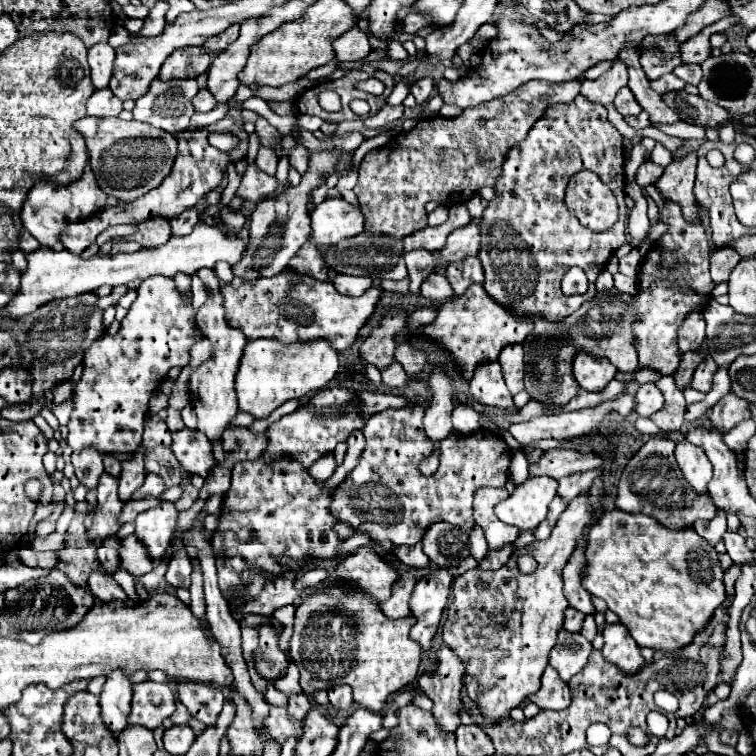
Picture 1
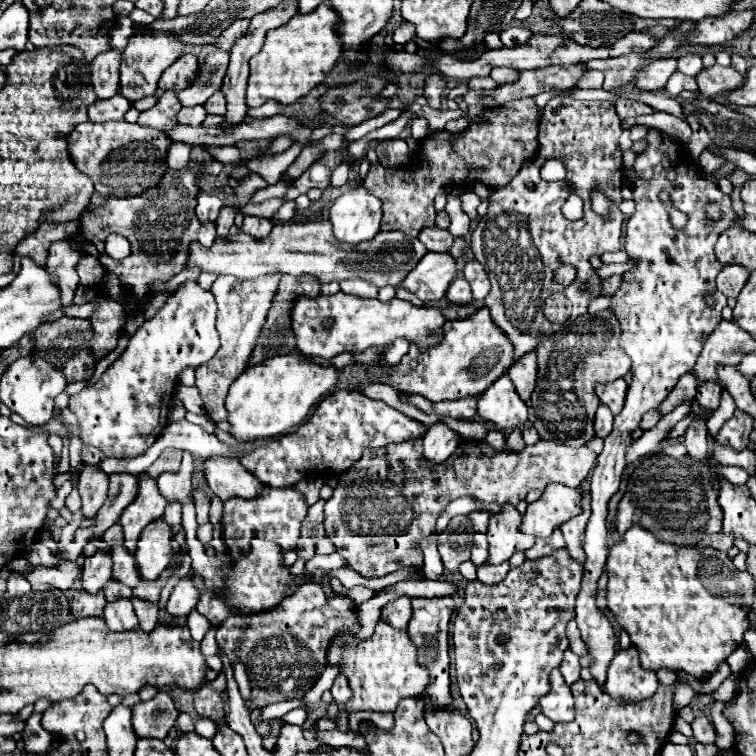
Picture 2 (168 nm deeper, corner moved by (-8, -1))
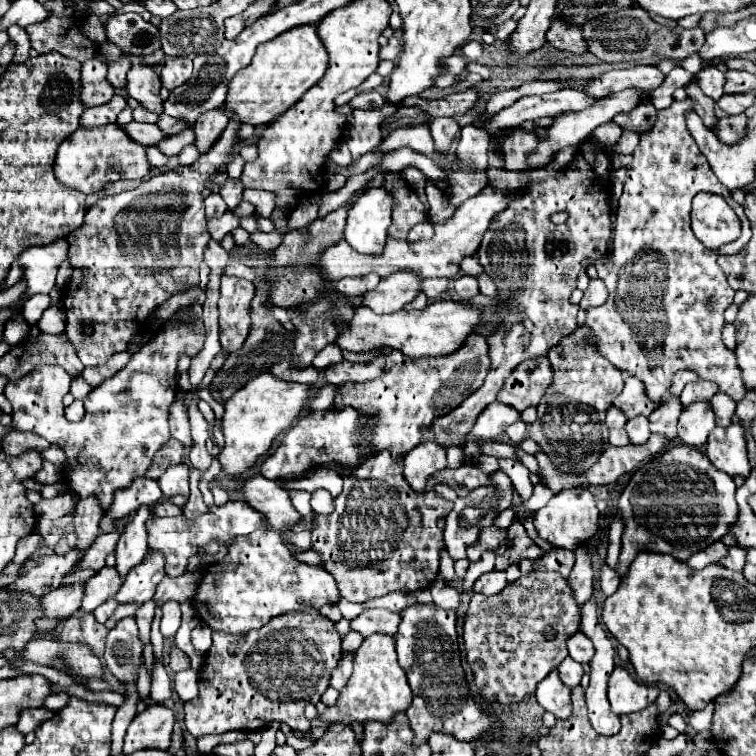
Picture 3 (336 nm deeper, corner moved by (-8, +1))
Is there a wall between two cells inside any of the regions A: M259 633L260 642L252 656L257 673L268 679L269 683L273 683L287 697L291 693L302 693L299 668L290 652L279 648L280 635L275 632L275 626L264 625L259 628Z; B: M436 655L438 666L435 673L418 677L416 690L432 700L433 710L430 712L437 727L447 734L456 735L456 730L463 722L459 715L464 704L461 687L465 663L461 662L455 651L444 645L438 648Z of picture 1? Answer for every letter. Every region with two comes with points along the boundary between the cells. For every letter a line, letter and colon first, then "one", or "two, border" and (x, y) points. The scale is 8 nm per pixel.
A: two, border (292, 660), (288, 664), (284, 675), (273, 683)
B: one

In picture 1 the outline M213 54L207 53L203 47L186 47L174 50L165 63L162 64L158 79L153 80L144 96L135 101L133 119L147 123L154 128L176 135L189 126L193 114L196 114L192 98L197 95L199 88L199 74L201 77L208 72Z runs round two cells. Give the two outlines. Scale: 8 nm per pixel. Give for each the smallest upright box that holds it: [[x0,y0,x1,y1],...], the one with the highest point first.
[[158,47,213,82],[132,79,199,134]]

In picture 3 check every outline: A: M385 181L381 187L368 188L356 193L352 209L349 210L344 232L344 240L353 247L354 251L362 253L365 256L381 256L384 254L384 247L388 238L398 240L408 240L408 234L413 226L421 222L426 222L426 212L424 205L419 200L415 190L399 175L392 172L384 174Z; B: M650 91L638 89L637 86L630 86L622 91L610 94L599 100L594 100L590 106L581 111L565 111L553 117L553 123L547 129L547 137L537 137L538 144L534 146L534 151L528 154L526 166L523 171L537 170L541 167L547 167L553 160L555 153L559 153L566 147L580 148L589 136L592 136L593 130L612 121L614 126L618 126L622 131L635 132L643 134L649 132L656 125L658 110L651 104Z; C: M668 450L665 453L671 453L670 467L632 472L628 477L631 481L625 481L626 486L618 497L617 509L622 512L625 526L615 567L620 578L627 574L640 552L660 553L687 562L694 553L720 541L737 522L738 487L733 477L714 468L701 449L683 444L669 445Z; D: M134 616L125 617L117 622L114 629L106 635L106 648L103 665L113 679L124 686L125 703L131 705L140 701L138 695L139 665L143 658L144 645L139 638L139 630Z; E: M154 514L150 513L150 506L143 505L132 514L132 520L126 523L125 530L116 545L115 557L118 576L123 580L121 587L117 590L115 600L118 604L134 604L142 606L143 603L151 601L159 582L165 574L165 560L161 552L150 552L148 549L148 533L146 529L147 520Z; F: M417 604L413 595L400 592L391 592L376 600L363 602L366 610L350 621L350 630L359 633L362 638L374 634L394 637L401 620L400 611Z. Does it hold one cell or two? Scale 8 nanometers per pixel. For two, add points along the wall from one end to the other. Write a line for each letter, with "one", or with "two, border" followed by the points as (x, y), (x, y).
A: two, border (381, 186), (390, 192), (395, 201), (388, 226), (388, 237)
B: two, border (648, 99), (639, 103), (629, 112), (618, 113), (611, 120)
C: one
D: one
E: two, border (149, 551), (144, 559), (125, 575), (124, 580)
F: two, border (366, 608), (384, 607), (399, 612)

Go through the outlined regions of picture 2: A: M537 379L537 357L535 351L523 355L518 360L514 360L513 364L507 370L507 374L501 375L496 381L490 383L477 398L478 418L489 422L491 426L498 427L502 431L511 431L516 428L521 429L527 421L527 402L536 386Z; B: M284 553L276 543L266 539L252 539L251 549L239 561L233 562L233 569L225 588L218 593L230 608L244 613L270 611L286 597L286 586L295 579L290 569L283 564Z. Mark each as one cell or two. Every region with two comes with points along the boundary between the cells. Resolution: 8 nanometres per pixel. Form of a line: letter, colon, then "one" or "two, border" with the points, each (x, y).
A: two, border (508, 374), (516, 393), (524, 402)
B: one

